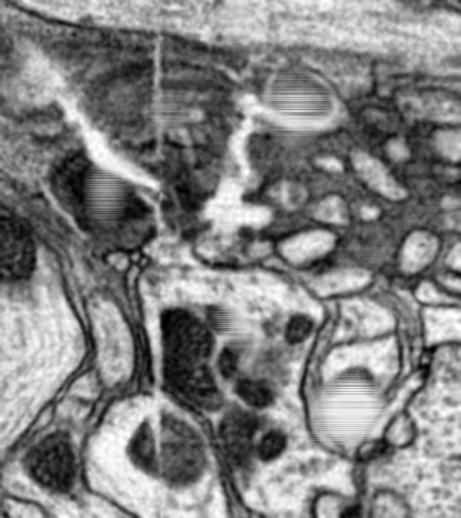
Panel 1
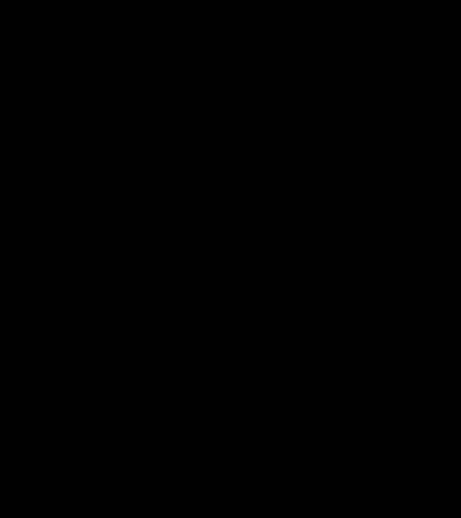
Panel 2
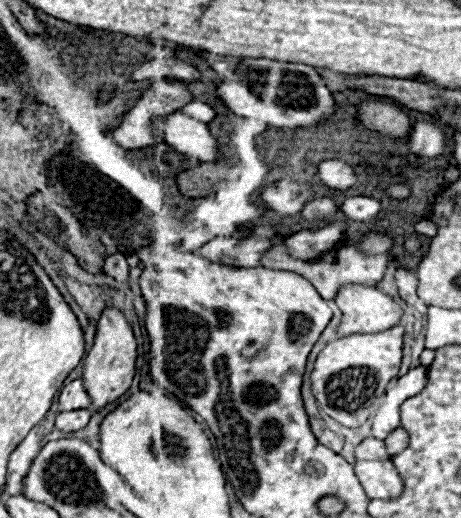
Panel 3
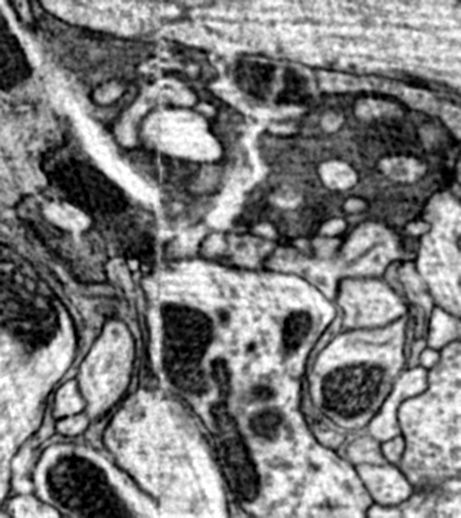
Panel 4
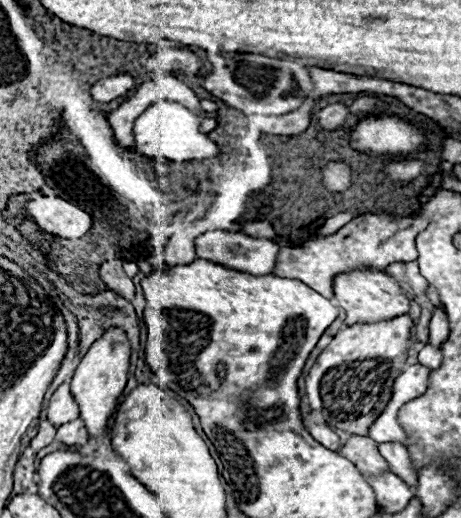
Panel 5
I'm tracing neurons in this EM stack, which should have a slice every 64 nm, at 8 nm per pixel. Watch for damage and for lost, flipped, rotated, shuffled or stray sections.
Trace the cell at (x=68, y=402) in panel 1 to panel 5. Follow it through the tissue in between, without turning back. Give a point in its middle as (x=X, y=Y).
(x=74, y=434)

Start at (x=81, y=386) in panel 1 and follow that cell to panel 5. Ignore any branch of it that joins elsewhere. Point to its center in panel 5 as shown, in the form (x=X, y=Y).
(x=62, y=409)

